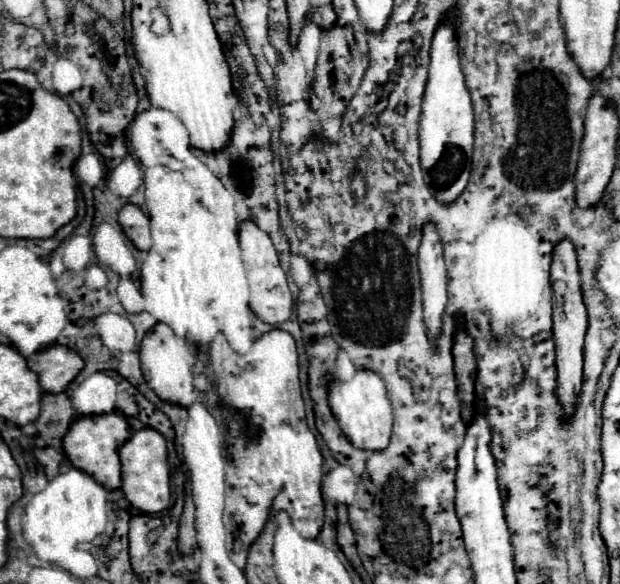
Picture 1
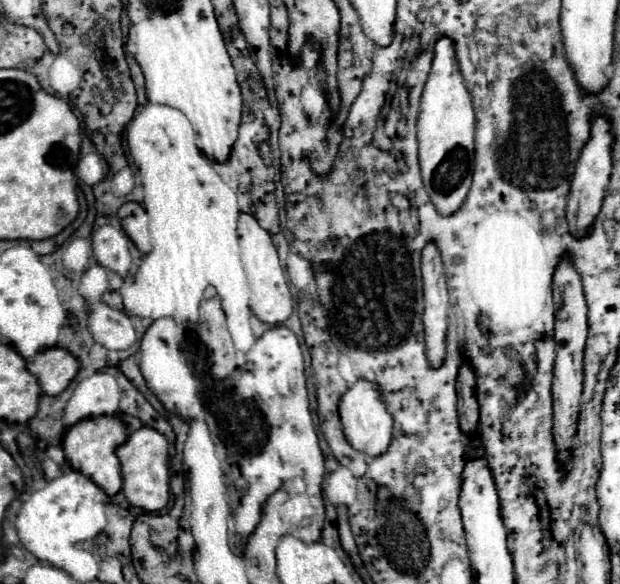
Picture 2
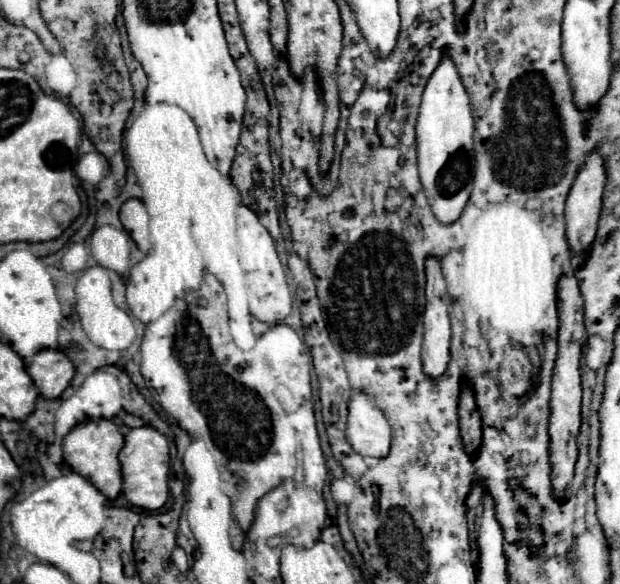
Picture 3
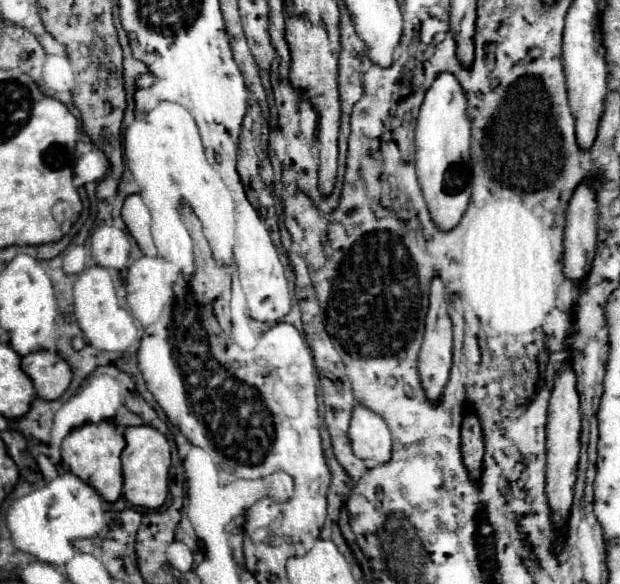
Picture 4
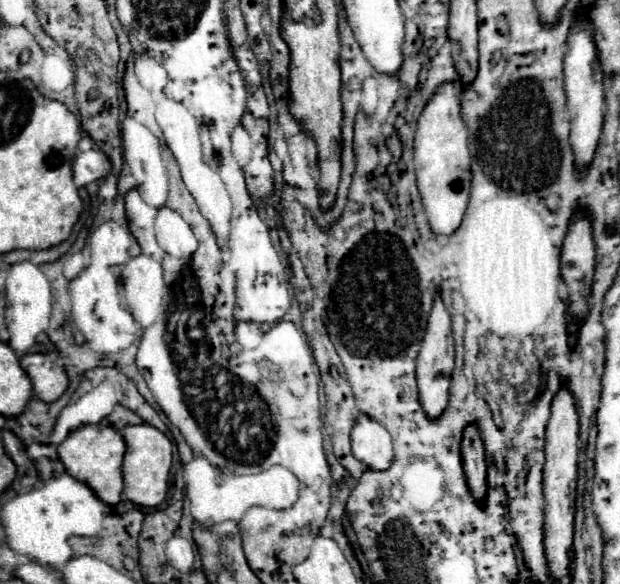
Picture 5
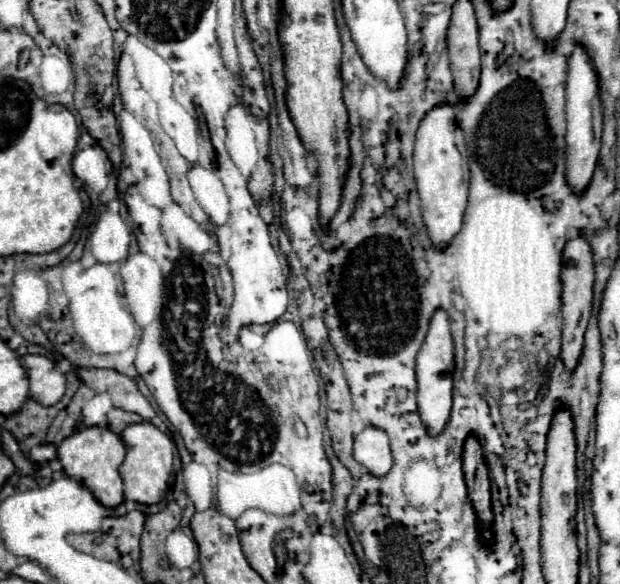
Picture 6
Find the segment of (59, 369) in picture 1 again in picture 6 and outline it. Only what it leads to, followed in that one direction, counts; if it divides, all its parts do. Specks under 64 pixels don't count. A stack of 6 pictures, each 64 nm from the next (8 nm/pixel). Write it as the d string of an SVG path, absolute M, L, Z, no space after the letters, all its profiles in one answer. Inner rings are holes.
M26 354L20 358L20 364L30 378L30 398L44 406L52 406L64 396L66 378L50 358L40 354Z

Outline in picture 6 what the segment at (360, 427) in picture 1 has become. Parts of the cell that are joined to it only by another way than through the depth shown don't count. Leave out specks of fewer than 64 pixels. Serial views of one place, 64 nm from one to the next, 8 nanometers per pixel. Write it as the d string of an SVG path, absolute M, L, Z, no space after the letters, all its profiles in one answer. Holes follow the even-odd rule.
M366 426L354 436L354 458L374 476L384 476L392 468L388 434L376 426Z

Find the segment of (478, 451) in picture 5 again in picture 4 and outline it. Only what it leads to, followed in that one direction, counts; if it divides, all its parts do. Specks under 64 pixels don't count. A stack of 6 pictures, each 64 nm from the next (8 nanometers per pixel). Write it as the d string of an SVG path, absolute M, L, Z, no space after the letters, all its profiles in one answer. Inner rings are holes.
M466 412L462 420L462 456L464 464L472 478L480 478L482 472L482 456L484 456L484 440L480 420L474 412Z

